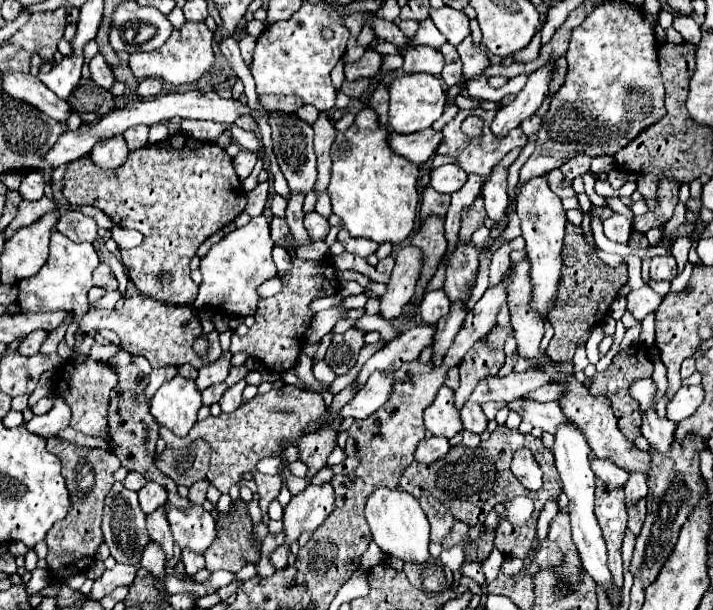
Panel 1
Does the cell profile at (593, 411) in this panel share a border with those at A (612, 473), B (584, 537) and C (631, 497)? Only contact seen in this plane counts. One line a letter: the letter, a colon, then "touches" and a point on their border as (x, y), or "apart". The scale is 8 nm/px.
A: touches (612, 463)
B: touches (582, 433)
C: touches (639, 471)

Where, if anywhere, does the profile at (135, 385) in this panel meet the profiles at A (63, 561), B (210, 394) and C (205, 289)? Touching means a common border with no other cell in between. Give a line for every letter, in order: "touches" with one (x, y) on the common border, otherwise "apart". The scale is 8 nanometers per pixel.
A: touches (117, 457)
B: apart
C: apart

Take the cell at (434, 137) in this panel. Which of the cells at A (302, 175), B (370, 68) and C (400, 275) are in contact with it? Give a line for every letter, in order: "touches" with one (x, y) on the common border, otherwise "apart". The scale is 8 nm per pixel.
A: apart
B: apart
C: apart

